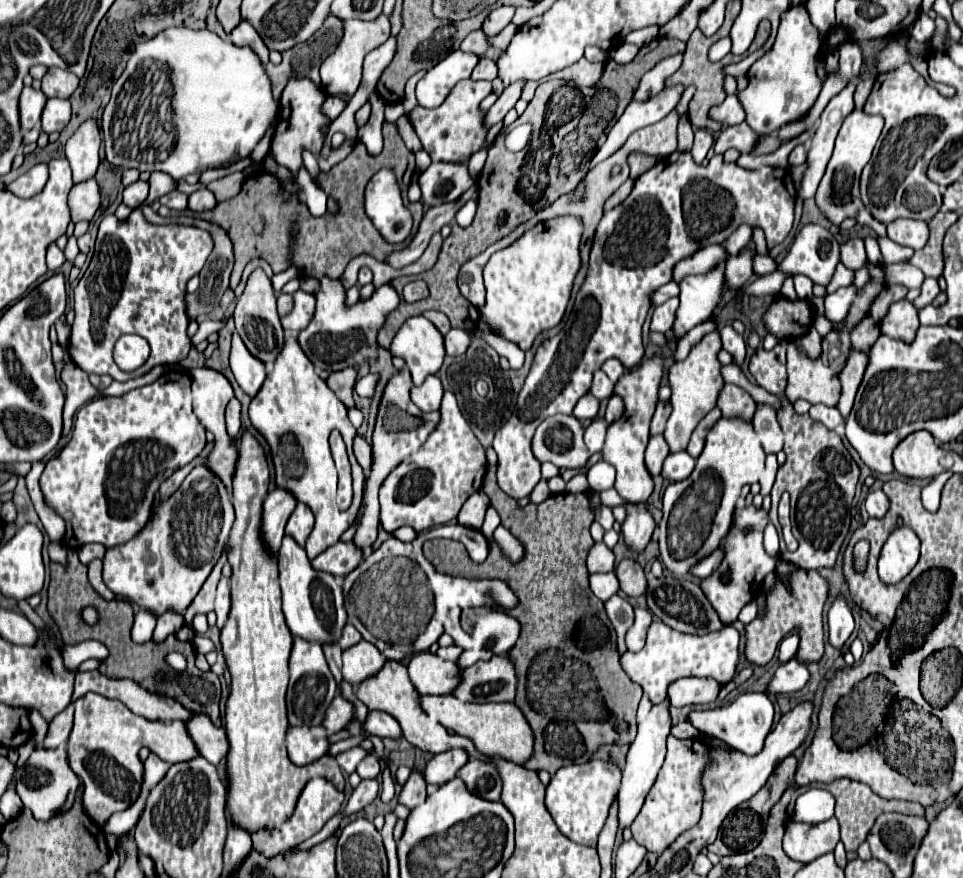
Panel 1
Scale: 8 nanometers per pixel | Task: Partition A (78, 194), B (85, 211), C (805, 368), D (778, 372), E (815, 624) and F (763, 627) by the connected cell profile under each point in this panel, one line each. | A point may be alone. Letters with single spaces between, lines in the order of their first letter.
A B
C
D
E F

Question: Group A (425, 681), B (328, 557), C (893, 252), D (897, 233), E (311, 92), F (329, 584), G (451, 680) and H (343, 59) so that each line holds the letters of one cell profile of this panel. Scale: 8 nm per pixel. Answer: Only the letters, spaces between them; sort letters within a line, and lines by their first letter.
A G
B
C
D
E
F
H

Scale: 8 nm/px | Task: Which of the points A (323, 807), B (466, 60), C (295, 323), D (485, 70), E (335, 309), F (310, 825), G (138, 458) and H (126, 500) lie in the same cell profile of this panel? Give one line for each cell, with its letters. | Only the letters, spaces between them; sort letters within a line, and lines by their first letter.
A F
B
C
D
E
G H

